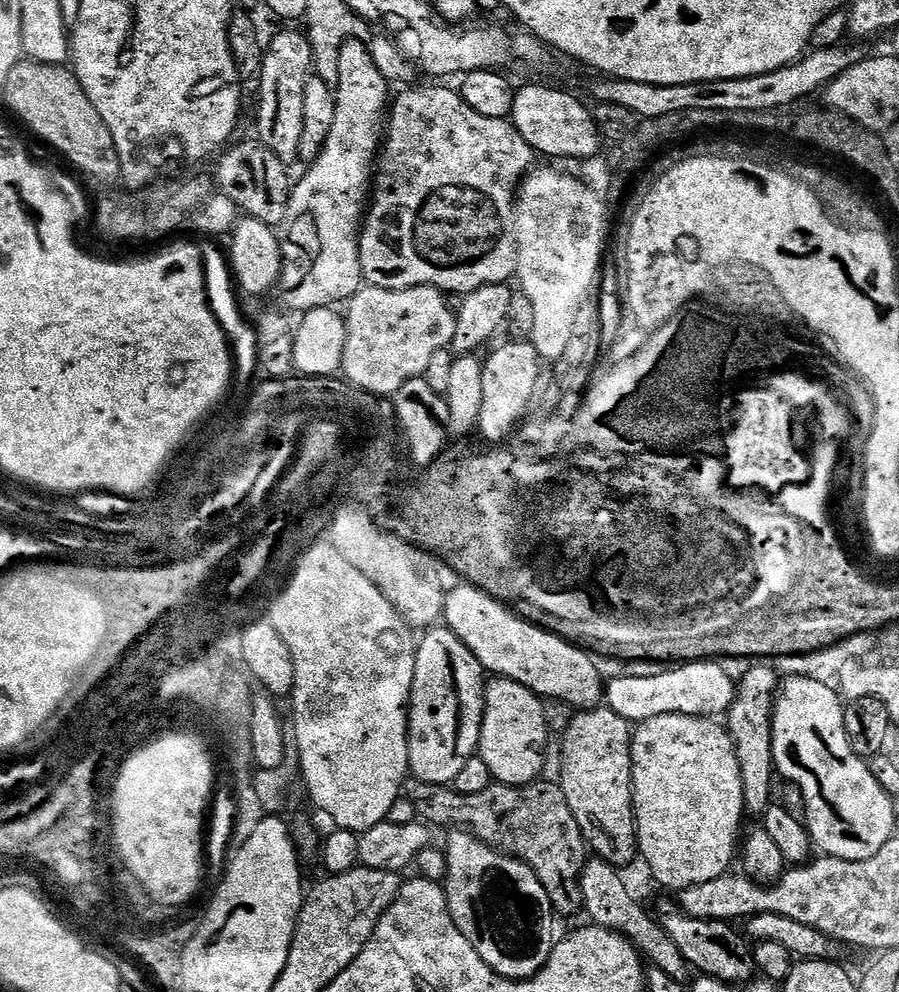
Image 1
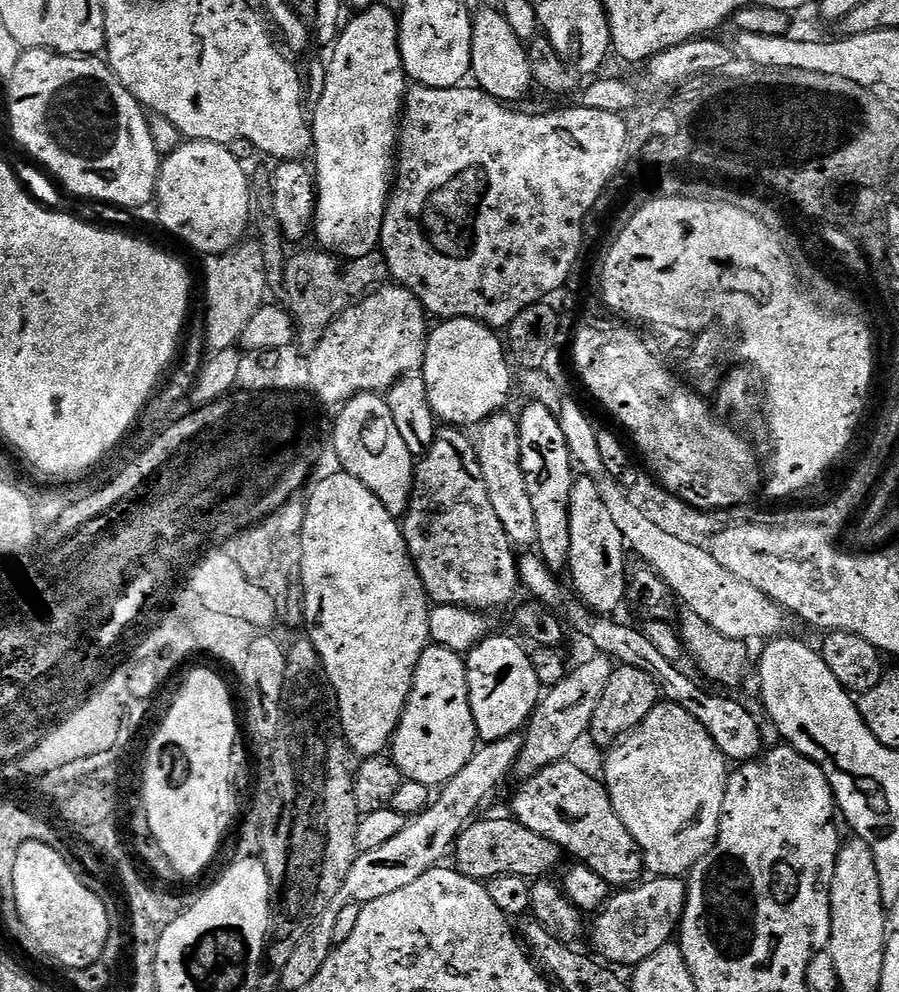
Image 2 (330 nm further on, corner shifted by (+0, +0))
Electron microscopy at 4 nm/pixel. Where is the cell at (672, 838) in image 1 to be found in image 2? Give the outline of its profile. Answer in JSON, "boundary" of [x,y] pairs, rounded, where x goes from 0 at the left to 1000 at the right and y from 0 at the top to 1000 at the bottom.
{"boundary":[[[734,708],[706,736],[693,743],[673,762],[676,763],[672,766],[670,789],[676,796],[687,825],[692,825],[705,849],[710,849],[717,876],[725,883],[760,884],[769,880],[770,874],[791,857],[796,847],[812,781],[811,767],[799,756],[794,744],[790,744],[790,740],[766,718],[753,710]]]}

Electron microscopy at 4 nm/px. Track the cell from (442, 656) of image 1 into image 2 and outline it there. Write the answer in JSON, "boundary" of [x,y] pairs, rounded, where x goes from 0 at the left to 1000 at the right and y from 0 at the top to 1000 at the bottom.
{"boundary":[[[481,649],[463,672],[458,695],[440,741],[434,751],[435,765],[451,783],[477,792],[493,792],[532,753],[529,729],[521,703],[521,670],[511,657]]]}

